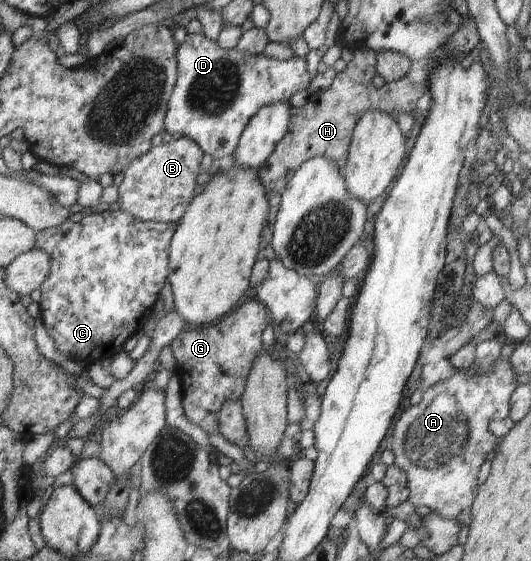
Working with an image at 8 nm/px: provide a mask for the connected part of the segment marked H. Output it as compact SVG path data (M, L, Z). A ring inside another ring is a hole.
M458 17L456 26L452 31L449 40L445 42L440 51L435 55L423 70L421 86L414 85L409 77L401 78L399 81L386 83L381 88L376 88L367 80L367 54L373 50L355 50L355 57L347 64L343 72L337 73L333 84L321 92L311 93L309 100L303 108L289 106L289 126L287 134L278 142L273 154L269 155L267 162L257 169L257 178L261 186L265 188L265 198L269 204L267 221L261 232L261 243L259 250L263 250L271 244L274 223L282 203L282 195L293 177L303 163L317 156L325 156L331 162L335 162L337 170L344 169L347 164L348 151L352 140L352 132L369 110L377 110L383 114L389 114L396 119L401 113L414 114L417 110L416 103L419 98L429 91L429 74L431 70L441 62L441 60L451 60L451 58L463 58L471 54L481 44L474 20Z

